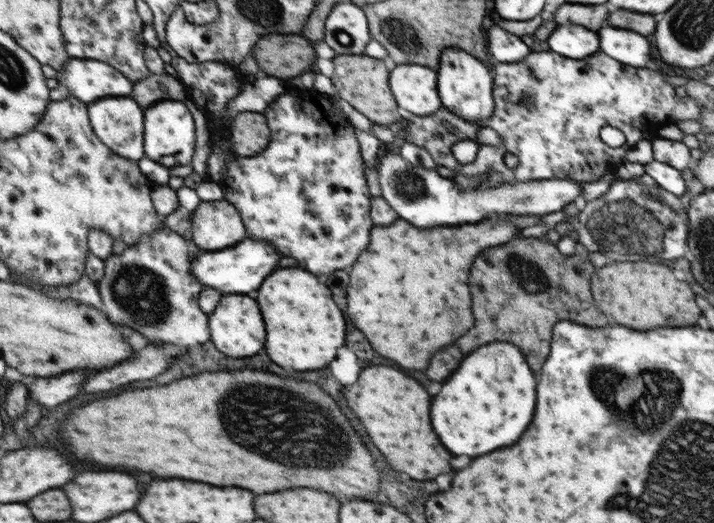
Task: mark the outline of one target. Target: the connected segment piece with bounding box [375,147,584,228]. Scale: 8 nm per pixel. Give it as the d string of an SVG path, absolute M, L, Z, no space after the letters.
M392 147L382 150L377 158L375 169L378 173L378 184L382 190L382 198L392 206L402 220L408 220L416 228L436 228L436 226L460 226L460 224L476 224L495 215L513 214L514 216L541 216L562 208L569 202L582 196L582 182L566 179L540 179L526 182L510 183L504 181L502 185L484 189L471 188L461 190L452 178L442 177L434 168L414 166L400 154L394 153Z

